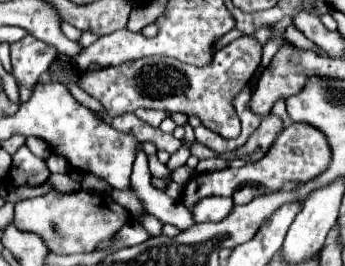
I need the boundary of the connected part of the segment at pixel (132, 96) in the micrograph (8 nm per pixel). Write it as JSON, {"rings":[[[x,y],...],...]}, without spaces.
{"rings":[[[240,36],[226,48],[218,50],[210,64],[192,66],[168,56],[146,56],[120,66],[86,70],[78,76],[78,84],[90,96],[98,98],[108,116],[120,116],[138,108],[154,108],[166,112],[182,112],[200,116],[202,124],[224,138],[238,138],[240,120],[232,106],[232,98],[248,84],[260,66],[262,46],[254,36]]]}

